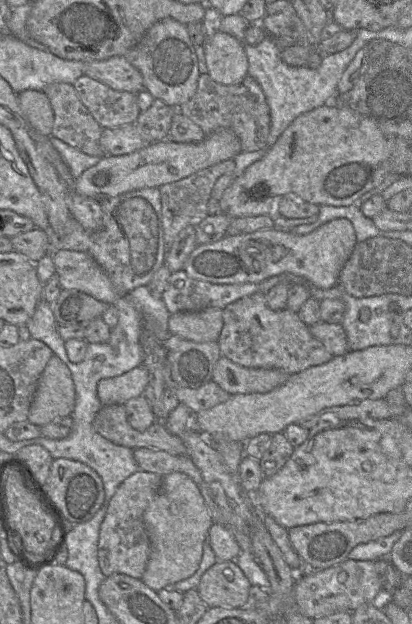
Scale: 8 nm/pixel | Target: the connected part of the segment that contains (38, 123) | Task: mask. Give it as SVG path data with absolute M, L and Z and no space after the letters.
M25 90L17 94L22 116L36 133L50 136L54 123L51 103L43 91Z

